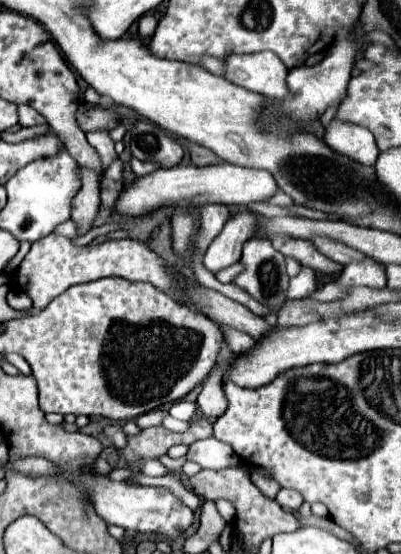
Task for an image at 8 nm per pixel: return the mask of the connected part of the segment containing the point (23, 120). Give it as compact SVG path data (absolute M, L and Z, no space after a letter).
M20 105L20 107L18 107L18 115L20 115L20 125L22 125L22 127L46 125L46 119L44 119L44 115L40 115L38 111L30 109L28 105Z

